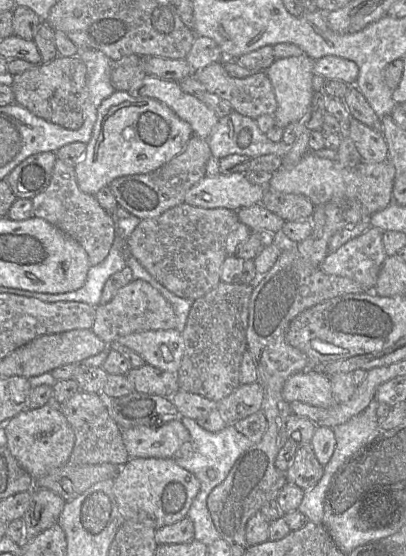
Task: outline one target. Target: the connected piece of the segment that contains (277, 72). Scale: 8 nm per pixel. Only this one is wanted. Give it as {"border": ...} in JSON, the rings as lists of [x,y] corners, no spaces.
{"border":[[[305,53],[297,57],[275,59],[266,70],[277,100],[277,110],[274,113],[275,126],[285,128],[291,123],[303,121],[309,111],[313,97],[314,63]]]}

